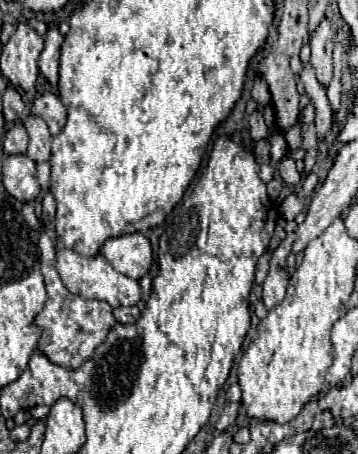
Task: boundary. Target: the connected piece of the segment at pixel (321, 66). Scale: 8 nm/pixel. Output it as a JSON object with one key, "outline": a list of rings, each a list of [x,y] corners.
{"outline":[[[323,19],[311,39],[311,65],[323,87],[329,87],[333,79],[333,33],[327,19]]]}

